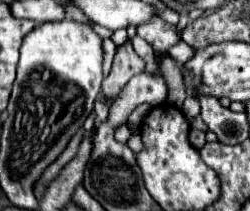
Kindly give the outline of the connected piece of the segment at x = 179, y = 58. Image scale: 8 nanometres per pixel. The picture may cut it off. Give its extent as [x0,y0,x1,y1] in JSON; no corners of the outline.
[169,40,193,66]

